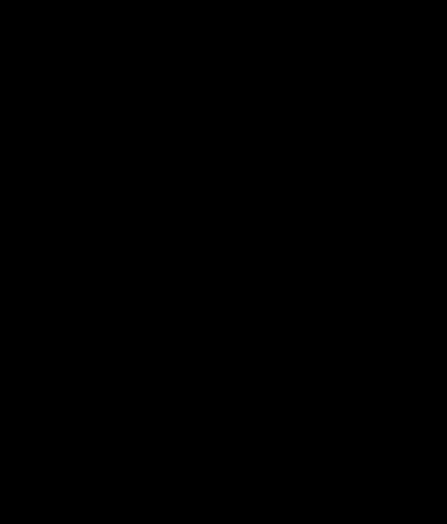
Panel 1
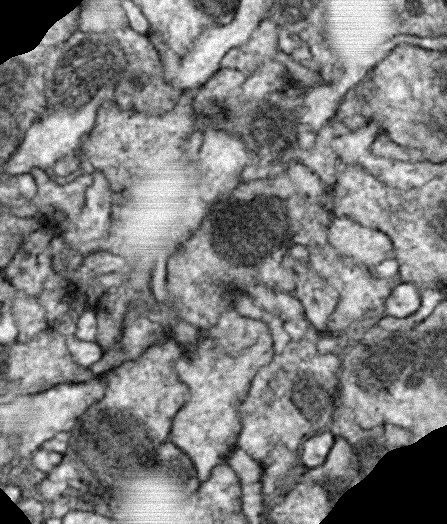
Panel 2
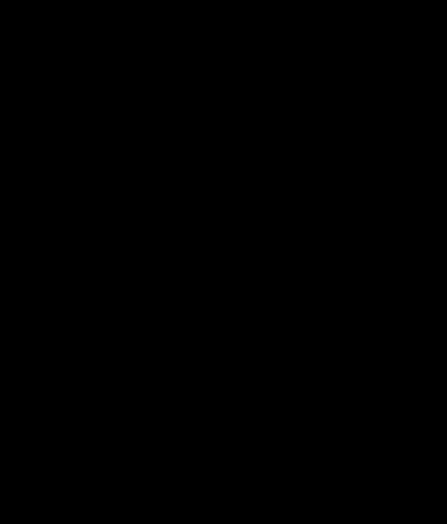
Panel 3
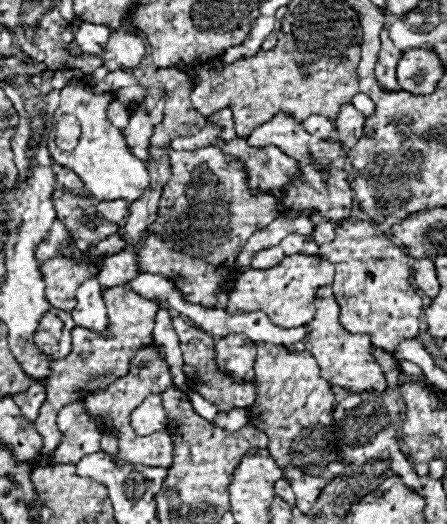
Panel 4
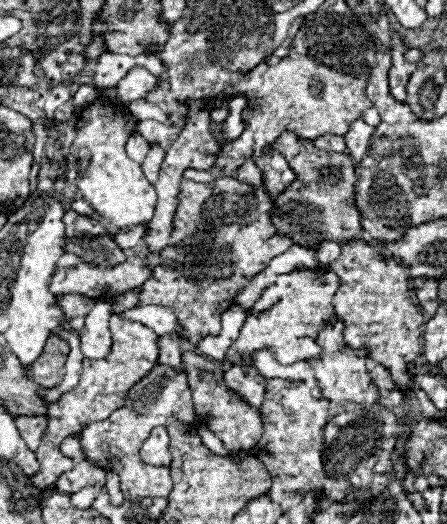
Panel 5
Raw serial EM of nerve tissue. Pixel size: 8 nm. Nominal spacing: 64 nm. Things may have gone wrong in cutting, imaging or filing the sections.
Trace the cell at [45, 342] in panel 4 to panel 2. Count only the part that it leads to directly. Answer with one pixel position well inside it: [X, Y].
[68, 166]

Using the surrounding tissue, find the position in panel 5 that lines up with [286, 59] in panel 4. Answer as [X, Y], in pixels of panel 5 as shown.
[296, 74]

